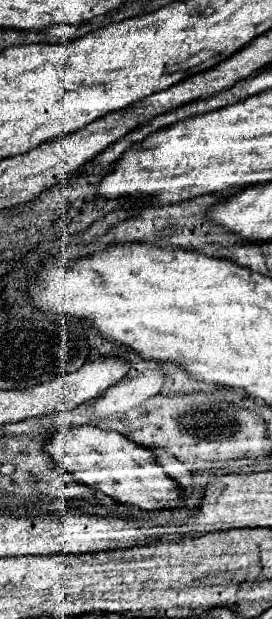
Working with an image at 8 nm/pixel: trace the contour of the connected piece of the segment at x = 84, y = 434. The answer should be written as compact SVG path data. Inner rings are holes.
M97 426L59 428L45 440L45 452L69 470L77 482L93 486L123 504L133 504L141 510L177 506L175 500L179 498L179 486L175 480L161 470L147 448L135 446L135 442L119 432L101 430Z

